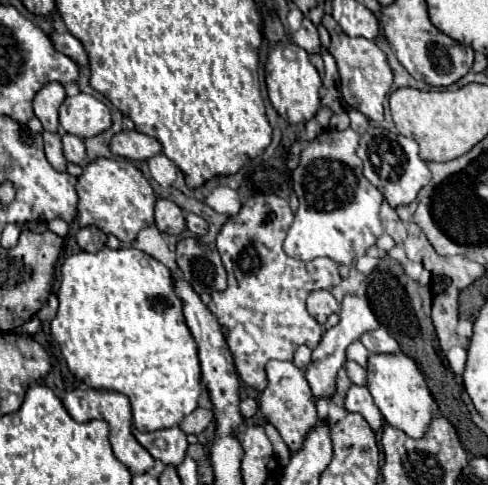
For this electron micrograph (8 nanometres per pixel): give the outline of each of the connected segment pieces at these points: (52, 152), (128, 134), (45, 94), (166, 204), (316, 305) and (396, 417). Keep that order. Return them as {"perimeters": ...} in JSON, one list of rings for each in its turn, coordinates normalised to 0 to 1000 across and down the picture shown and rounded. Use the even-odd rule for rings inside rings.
{"perimeters":[[[[88,270],[88,291],[92,291],[92,320],[96,320],[96,332],[105,340],[113,340],[113,348],[121,353],[133,353],[133,324],[129,324],[129,311],[125,311],[125,274],[105,274],[105,270]]],[[[248,270],[227,287],[227,315],[240,324],[293,332],[330,311],[330,295],[318,282],[293,278],[285,270]]],[[[117,167],[96,171],[72,196],[68,225],[72,225],[72,237],[80,241],[80,249],[88,254],[88,266],[105,266],[105,270],[117,270],[121,266],[117,229],[121,229],[121,216],[129,212],[129,204],[133,204],[133,184]]],[[[322,410],[318,419],[318,468],[346,485],[367,485],[379,472],[375,435],[346,410]]],[[[641,600],[629,612],[629,641],[650,666],[662,670],[678,645],[695,641],[695,625],[674,600]]],[[[764,728],[752,740],[752,798],[760,806],[760,819],[768,835],[777,839],[785,864],[834,893],[838,901],[863,901],[875,889],[875,876],[883,872],[883,835],[887,819],[875,802],[871,777],[859,765],[855,748],[834,736],[830,728]]]]}

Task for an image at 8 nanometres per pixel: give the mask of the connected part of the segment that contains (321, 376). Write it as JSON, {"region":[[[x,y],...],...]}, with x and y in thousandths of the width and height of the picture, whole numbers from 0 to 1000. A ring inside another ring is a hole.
{"region":[[[707,608],[707,616],[699,621],[699,662],[678,674],[674,682],[666,682],[666,691],[658,695],[654,711],[641,720],[641,744],[625,765],[625,777],[637,794],[641,819],[678,819],[686,806],[686,773],[691,765],[707,753],[707,720],[719,703],[736,699],[740,687],[756,682],[756,678],[773,678],[777,662],[768,654],[768,645],[760,641],[752,616],[736,612],[736,608]]]}

